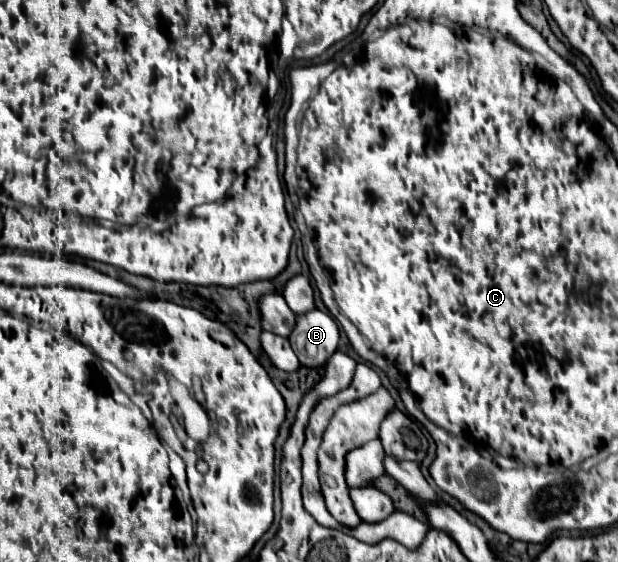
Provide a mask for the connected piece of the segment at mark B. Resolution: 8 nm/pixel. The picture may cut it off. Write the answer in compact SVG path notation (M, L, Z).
M314 309L308 315L298 315L298 323L296 323L296 327L290 335L290 343L292 343L292 349L294 349L294 353L298 355L298 359L304 367L324 367L326 361L338 349L340 327L328 313L322 313L318 309Z

